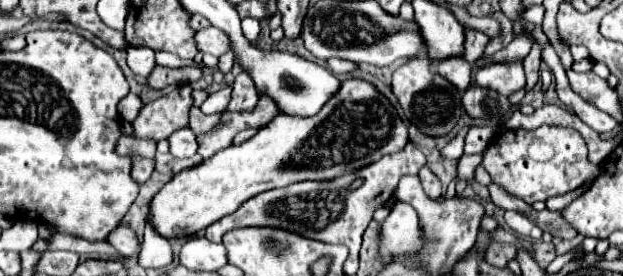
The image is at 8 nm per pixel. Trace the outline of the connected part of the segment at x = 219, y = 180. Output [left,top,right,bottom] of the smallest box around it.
[150,79,408,237]

